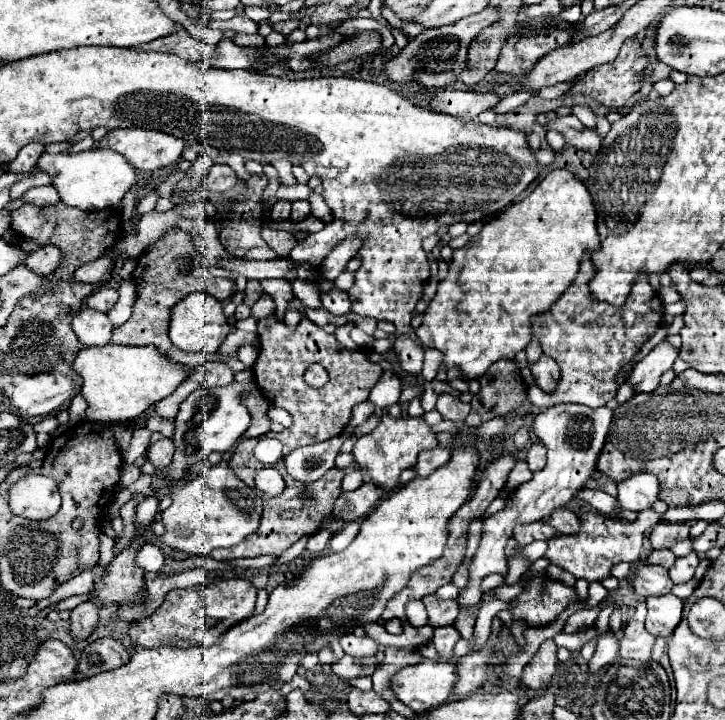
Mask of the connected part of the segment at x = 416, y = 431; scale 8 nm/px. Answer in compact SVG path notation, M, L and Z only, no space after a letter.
M387 412L381 416L379 426L367 434L361 436L355 446L353 446L353 456L357 460L357 464L361 466L363 474L367 474L367 478L377 484L379 488L383 488L385 492L391 492L397 488L399 484L399 476L405 468L411 468L417 464L417 456L421 450L429 450L437 446L437 436L431 432L429 424L425 422L425 418L393 418Z

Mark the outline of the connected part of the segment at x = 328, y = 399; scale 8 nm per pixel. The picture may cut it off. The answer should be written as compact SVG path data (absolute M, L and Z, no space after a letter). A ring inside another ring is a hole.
M273 312L257 324L257 334L259 358L253 366L257 386L271 404L281 406L293 418L293 424L283 432L267 434L283 442L283 456L299 446L317 444L341 434L349 424L353 406L367 400L371 388L383 374L383 368L377 362L369 360L369 352L361 348L343 348L337 342L335 334L325 332L309 318L303 318L297 326L287 326L285 320L279 320L277 312ZM315 362L329 372L329 382L323 388L305 386L303 380L303 372Z

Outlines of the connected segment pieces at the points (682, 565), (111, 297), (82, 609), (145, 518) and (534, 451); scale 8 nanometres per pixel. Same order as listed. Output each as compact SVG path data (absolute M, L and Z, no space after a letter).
M689 554L685 558L677 558L675 564L669 568L669 576L675 584L681 584L681 582L689 582L695 574L695 568L699 564L699 558L697 554Z
M105 284L105 286L97 288L97 290L95 290L95 292L93 292L85 302L87 302L87 306L89 306L89 308L93 308L93 310L107 312L107 310L117 302L117 298L119 298L117 288L113 288L113 286Z
M87 600L79 604L77 608L71 610L69 630L79 634L81 638L89 638L93 634L93 628L97 626L97 612L99 612L99 604L95 600Z
M149 496L147 500L143 500L139 506L137 506L137 518L135 518L135 522L139 522L141 526L147 526L147 524L151 524L151 520L153 520L153 516L155 516L155 512L157 512L157 498L153 498L153 496Z
M541 440L531 444L531 448L527 450L527 462L529 462L529 468L533 472L541 470L547 464L547 450L545 450L545 444Z

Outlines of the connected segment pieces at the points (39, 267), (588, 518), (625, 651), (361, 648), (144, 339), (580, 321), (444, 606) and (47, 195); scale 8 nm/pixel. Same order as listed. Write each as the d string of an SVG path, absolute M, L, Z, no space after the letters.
M49 244L49 246L43 246L37 252L31 252L29 260L25 264L33 272L49 276L49 274L53 274L63 264L63 252L59 248L55 248L55 246Z
M589 510L589 512L579 512L581 520L585 520L585 528L581 528L581 532L577 536L557 536L551 538L547 542L547 552L545 558L571 572L575 578L583 578L589 584L591 582L603 582L605 578L611 576L611 568L619 562L635 562L639 560L641 554L641 540L645 538L645 530L649 530L653 524L657 524L657 520L663 520L661 514L653 512L653 510L645 510L639 512L635 522L619 522L611 516L605 516L597 510Z
M645 603L636 606L635 614L624 628L624 637L620 643L620 655L623 658L635 658L639 662L651 660L651 648L655 638L649 636L645 628L647 608Z
M345 634L339 642L341 642L345 654L349 654L353 658L371 658L377 654L377 644L367 636Z
M175 228L167 236L163 236L153 248L147 248L145 254L139 256L137 268L133 272L133 280L137 286L137 300L133 306L133 316L113 328L113 344L123 344L123 346L155 346L161 356L169 358L171 350L171 340L167 336L169 322L171 322L171 310L177 302L181 302L185 296L193 292L209 292L213 296L219 296L219 300L227 300L233 294L233 280L227 278L215 278L213 282L205 282L205 272L207 272L207 262L203 260L203 254L197 250L193 238Z
M589 256L581 262L581 268L577 272L577 278L573 284L559 296L559 300L543 314L535 314L531 318L531 338L539 340L543 354L557 360L561 368L561 380L555 390L555 394L545 394L541 388L527 388L527 398L531 404L535 404L541 410L547 410L555 404L585 404L589 408L605 406L609 400L615 398L617 392L617 372L621 366L629 364L633 356L639 352L647 336L653 336L659 324L663 322L663 302L657 292L649 286L649 280L637 280L637 288L633 288L633 296L629 296L629 304L625 308L609 308L609 304L593 304L589 300L589 288L587 282L593 278L593 266L589 264Z
M433 594L431 596L425 596L423 598L423 604L427 608L427 614L429 614L429 626L433 628L439 628L439 626L449 626L455 622L457 614L459 614L459 604L455 600L445 600L445 602L439 602Z
M41 186L41 188L31 188L27 190L23 196L21 196L23 202L31 202L31 204L37 204L37 206L53 206L59 200L59 194L55 190L55 186Z

